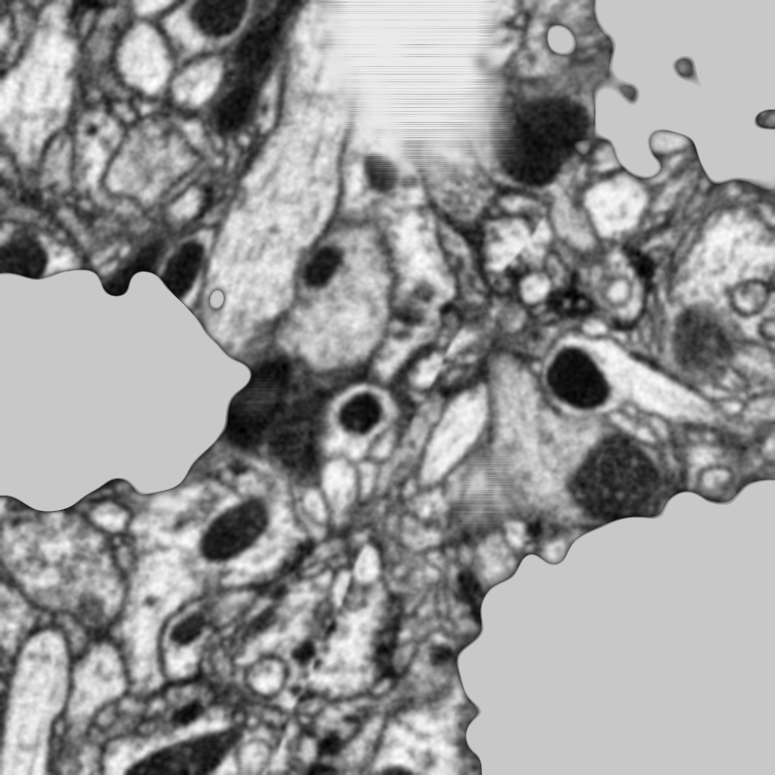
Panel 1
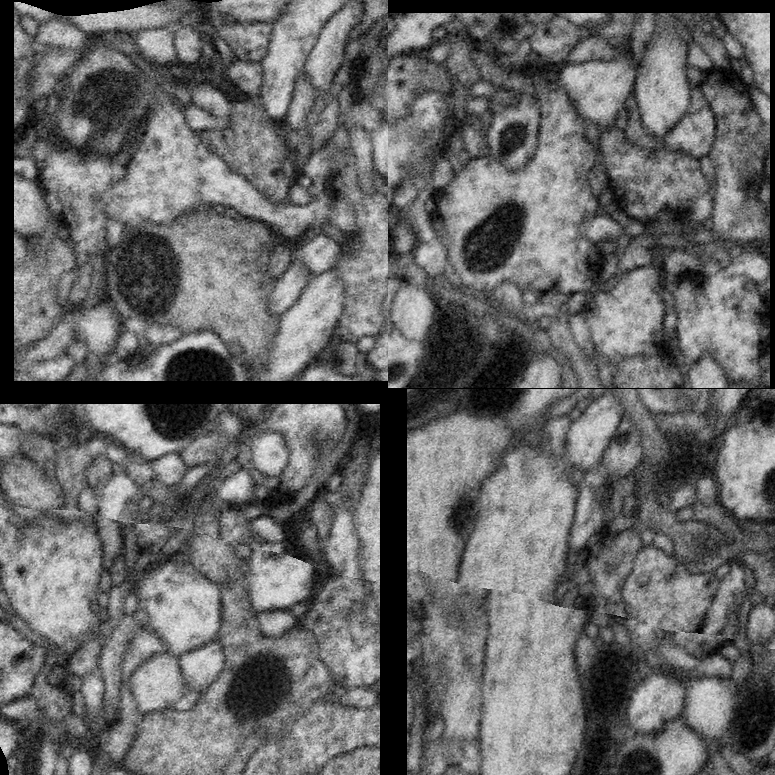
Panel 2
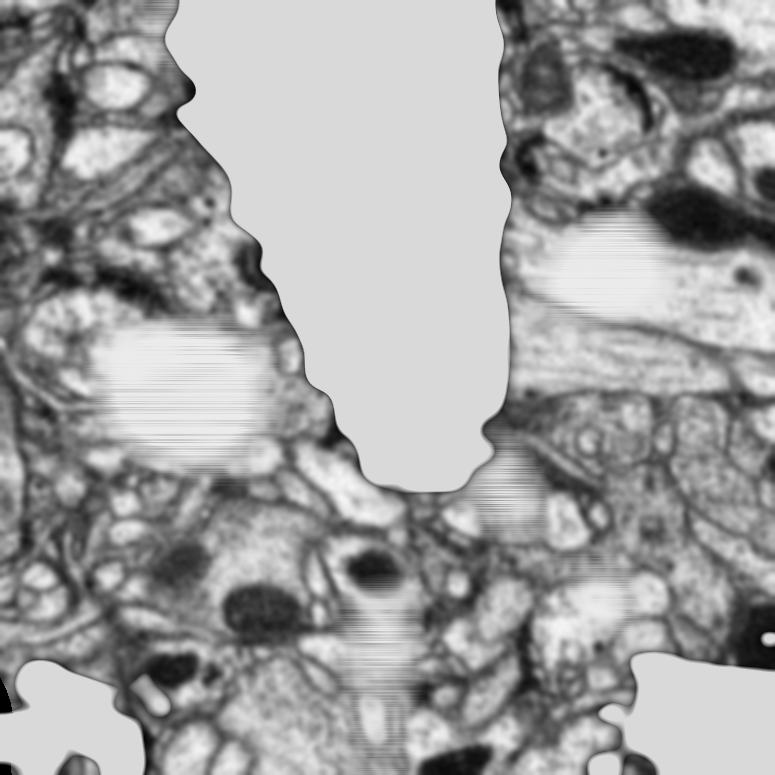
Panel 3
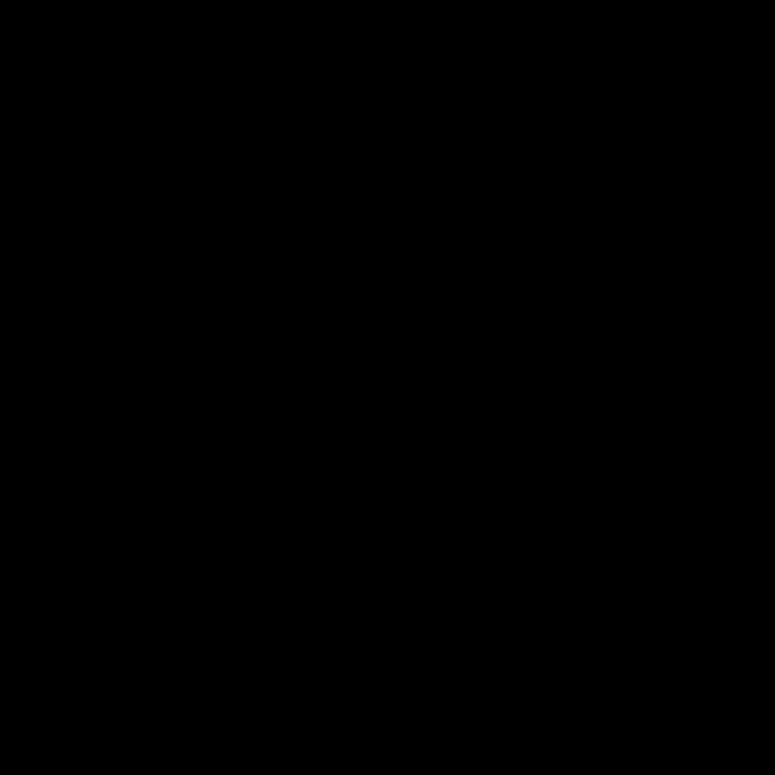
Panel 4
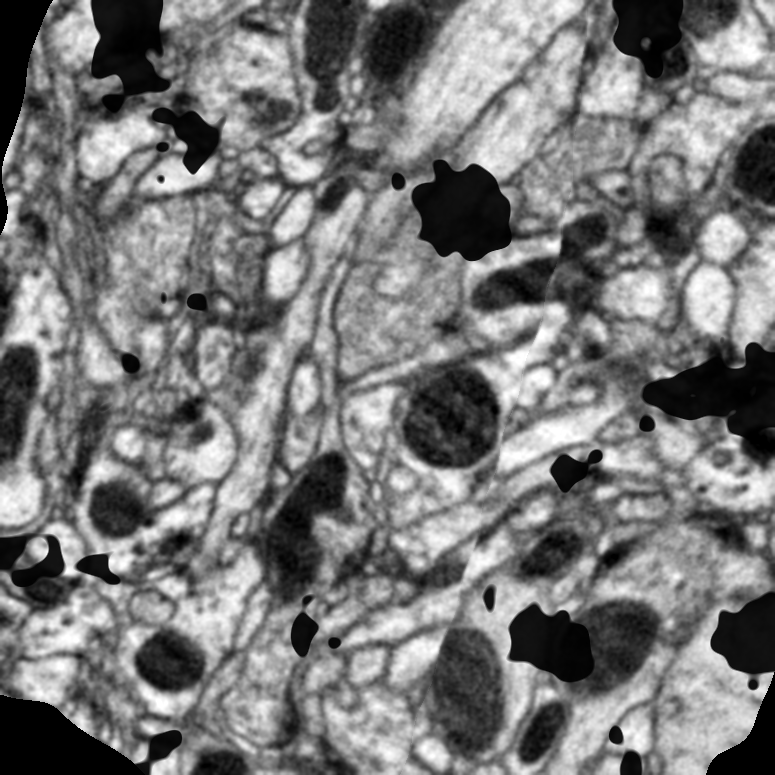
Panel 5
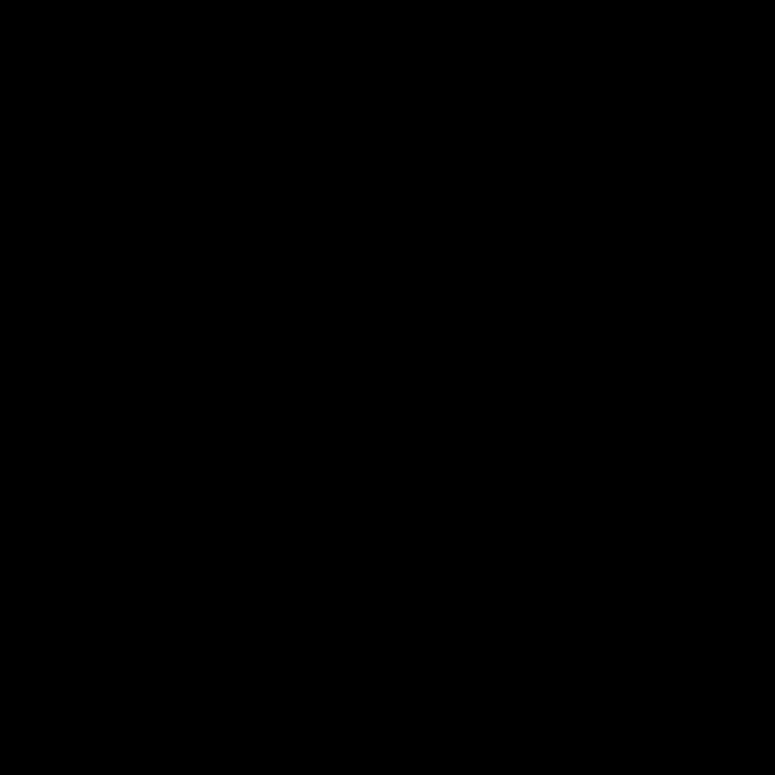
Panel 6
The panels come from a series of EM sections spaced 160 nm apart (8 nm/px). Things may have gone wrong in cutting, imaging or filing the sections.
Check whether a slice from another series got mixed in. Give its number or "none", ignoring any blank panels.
none

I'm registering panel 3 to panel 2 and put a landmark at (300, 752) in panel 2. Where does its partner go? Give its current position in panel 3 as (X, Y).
(723, 484)

